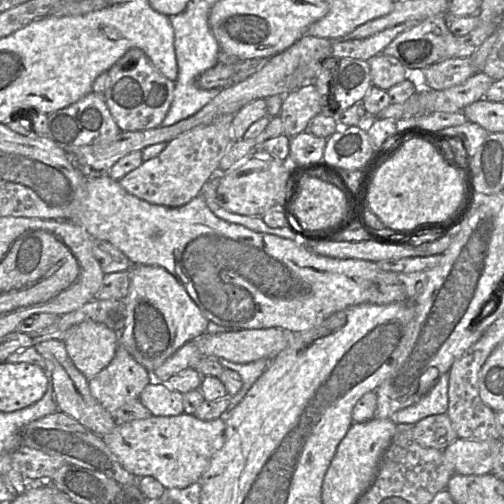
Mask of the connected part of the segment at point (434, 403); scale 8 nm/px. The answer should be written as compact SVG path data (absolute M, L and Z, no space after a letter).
M446 372L418 402L397 411L391 419L396 424L414 425L427 416L446 413L448 410L448 386L449 372Z

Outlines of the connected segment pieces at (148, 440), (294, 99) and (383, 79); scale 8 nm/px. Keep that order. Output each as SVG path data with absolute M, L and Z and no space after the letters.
M182 413L177 416L151 416L147 419L116 423L116 427L102 438L116 456L119 463L136 477L153 477L165 488L183 489L198 483L207 470L213 455L222 448L225 433L224 418L200 420L193 415Z
M314 85L302 86L283 97L280 114L283 134L294 137L306 131L309 121L321 113L320 95Z
M378 54L367 60L372 86L387 91L409 77L408 70L394 57Z

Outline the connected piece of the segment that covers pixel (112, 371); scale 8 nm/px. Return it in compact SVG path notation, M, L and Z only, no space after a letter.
M119 344L109 365L89 379L88 385L91 395L112 415L125 403L139 399L152 380L153 374Z

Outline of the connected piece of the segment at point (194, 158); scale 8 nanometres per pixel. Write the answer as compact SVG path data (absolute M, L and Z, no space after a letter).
M226 114L213 123L194 127L167 143L156 157L143 161L118 182L123 189L150 204L179 207L197 197L203 185L217 173L219 164L233 141L231 123L234 115Z

